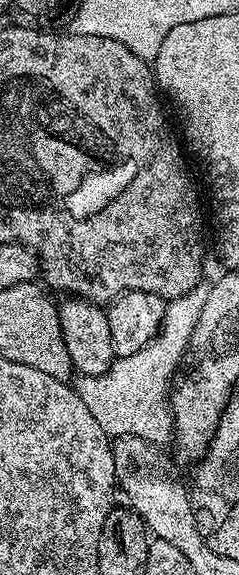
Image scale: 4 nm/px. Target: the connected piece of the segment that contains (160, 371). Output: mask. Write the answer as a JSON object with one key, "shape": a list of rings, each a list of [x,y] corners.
{"shape":[[[199,287],[193,289],[188,295],[173,298],[166,306],[161,331],[145,347],[136,351],[136,355],[118,357],[103,377],[82,377],[79,380],[80,383],[77,382],[76,388],[80,399],[84,399],[84,407],[92,411],[92,419],[96,419],[96,423],[100,423],[102,430],[111,438],[138,437],[154,447],[166,445],[169,441],[171,444],[174,419],[169,400],[172,396],[172,382],[175,380],[174,372],[177,371],[182,356],[185,353],[187,356],[190,349],[192,331],[200,319],[200,311],[204,311],[207,294],[205,288]]]}

